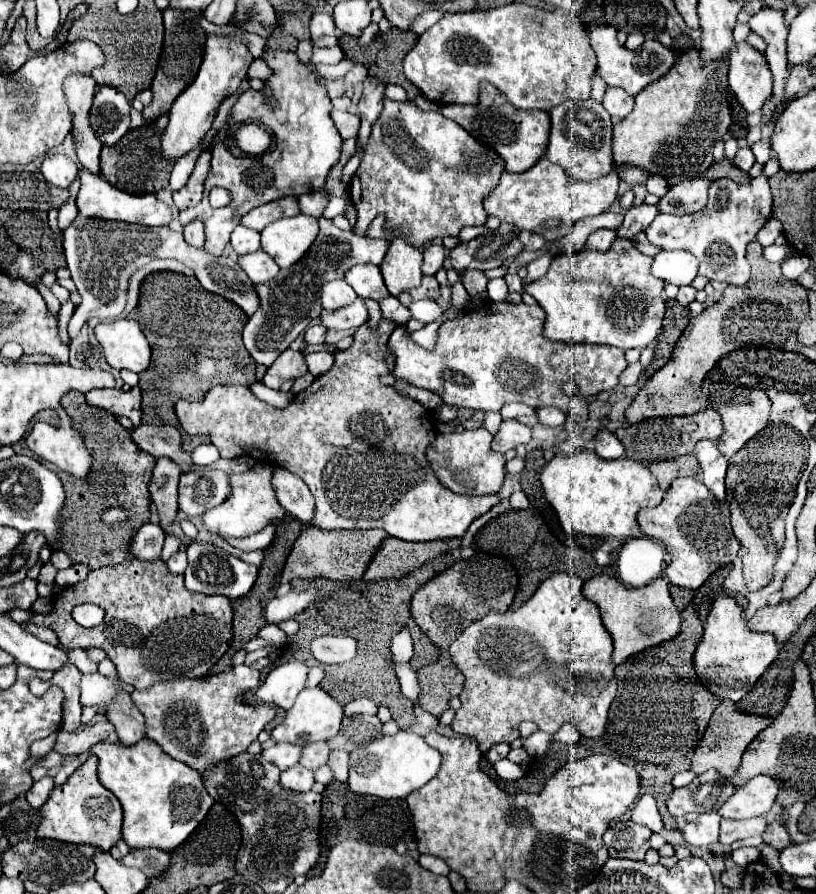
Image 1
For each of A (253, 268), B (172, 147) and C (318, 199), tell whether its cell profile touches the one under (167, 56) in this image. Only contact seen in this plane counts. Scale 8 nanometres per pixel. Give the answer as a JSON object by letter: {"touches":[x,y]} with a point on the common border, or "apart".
{"A":"apart","B":{"touches":[193,78]},"C":"apart"}

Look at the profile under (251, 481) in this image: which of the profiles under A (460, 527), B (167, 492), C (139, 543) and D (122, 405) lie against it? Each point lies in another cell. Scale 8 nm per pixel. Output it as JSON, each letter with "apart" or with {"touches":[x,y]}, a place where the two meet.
{"A":{"touches":[265,463]},"B":"apart","C":"apart","D":"apart"}

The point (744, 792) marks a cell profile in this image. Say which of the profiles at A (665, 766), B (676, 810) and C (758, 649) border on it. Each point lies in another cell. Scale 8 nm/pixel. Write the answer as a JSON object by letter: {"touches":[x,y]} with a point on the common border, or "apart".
{"A":"apart","B":{"touches":[727,799]},"C":"apart"}

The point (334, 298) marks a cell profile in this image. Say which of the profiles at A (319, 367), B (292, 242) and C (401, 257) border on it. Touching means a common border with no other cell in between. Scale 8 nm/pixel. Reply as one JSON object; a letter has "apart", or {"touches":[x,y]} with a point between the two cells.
{"A":"apart","B":"apart","C":"apart"}

